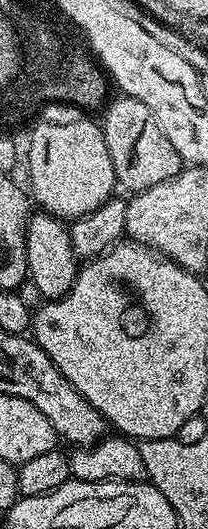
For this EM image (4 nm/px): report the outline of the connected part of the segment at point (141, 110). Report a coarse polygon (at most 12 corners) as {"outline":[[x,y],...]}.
{"outline":[[117,96],[105,143],[123,191],[155,188],[183,163],[151,108]]}

